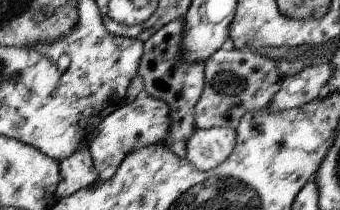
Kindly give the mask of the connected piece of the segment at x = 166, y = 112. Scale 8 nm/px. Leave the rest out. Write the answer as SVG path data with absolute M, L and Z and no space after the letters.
M142 93L135 101L131 101L117 111L114 111L99 123L93 135L93 141L89 145L93 163L97 168L99 181L109 181L123 159L131 154L131 151L139 150L145 146L161 144L167 139L167 133L171 131L171 109L163 99L151 97Z

